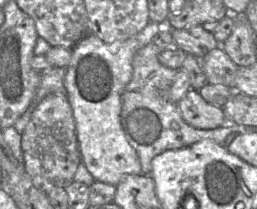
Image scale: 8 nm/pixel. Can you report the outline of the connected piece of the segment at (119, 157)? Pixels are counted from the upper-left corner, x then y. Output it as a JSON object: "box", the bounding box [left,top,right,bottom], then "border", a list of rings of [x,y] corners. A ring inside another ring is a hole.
{"box":[64,22,166,186],"border":[[[149,22],[149,24],[135,36],[114,43],[105,43],[95,34],[91,33],[71,50],[71,61],[66,67],[64,76],[65,93],[72,108],[81,161],[95,181],[116,186],[128,175],[142,174],[141,163],[137,152],[128,142],[121,125],[121,95],[124,88],[131,80],[133,74],[132,61],[135,53],[148,43],[153,42],[153,40],[159,36],[164,24],[166,23]]]}

